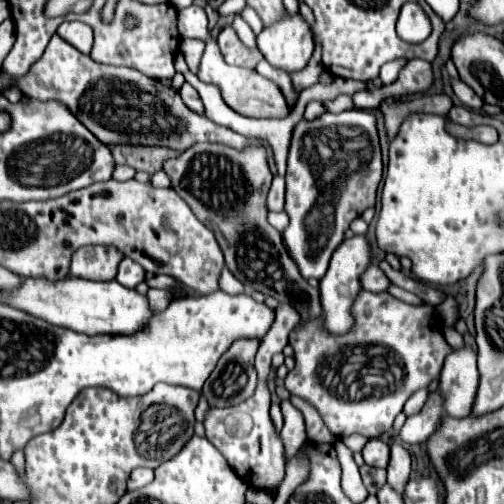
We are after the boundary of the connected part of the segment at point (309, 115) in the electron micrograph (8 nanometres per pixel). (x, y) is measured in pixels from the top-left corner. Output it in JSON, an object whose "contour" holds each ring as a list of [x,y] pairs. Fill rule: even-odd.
{"contour":[[[310,101],[310,103],[306,105],[306,113],[303,115],[304,121],[312,121],[314,117],[320,117],[324,111],[326,111],[326,109],[322,107],[320,101]]]}

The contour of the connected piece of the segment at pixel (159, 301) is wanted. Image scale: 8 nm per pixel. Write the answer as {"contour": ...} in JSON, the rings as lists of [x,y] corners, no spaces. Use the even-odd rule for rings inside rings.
{"contour":[[[149,289],[147,297],[150,301],[150,307],[152,307],[156,312],[165,310],[172,301],[172,295],[170,295],[168,291],[161,289]]]}

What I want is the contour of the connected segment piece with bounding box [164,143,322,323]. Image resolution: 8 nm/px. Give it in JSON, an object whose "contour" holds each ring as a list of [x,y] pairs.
{"contour":[[[196,143],[180,157],[164,161],[164,171],[170,175],[174,191],[190,205],[194,215],[200,221],[210,221],[226,267],[246,289],[270,295],[280,303],[290,303],[300,313],[300,323],[322,315],[318,289],[306,283],[284,247],[282,235],[268,223],[266,195],[272,183],[272,171],[266,147],[236,151],[220,143]]]}

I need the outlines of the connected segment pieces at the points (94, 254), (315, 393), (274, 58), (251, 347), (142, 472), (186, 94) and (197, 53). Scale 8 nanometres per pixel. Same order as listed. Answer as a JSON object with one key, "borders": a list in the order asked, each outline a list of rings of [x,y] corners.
{"borders":[[[[84,245],[74,251],[68,275],[90,281],[112,281],[122,259],[124,255],[114,247]]],[[[360,291],[352,311],[356,317],[356,327],[348,335],[328,335],[322,329],[322,317],[302,327],[298,325],[290,333],[290,345],[296,353],[296,369],[288,373],[286,389],[308,399],[336,437],[350,437],[360,433],[368,439],[374,439],[392,429],[396,415],[404,409],[404,403],[414,391],[428,387],[430,381],[440,375],[444,357],[452,349],[444,341],[434,307],[430,305],[408,305],[388,295],[386,291]]],[[[288,13],[264,27],[256,35],[256,43],[270,65],[286,69],[288,73],[304,69],[314,51],[312,31],[300,13]]],[[[236,339],[218,359],[216,369],[204,383],[204,397],[210,405],[230,407],[248,399],[256,389],[254,355],[260,339]]],[[[146,467],[134,469],[132,475],[130,475],[130,479],[128,479],[128,489],[130,491],[132,489],[140,489],[140,487],[152,483],[152,481],[154,481],[154,469],[146,469]]],[[[184,83],[184,85],[180,87],[180,95],[182,95],[184,103],[186,103],[192,111],[204,115],[204,105],[200,103],[200,95],[198,95],[198,91],[196,91],[190,83]]],[[[182,39],[182,43],[180,43],[180,51],[184,53],[186,63],[194,75],[196,75],[196,69],[200,67],[202,49],[204,49],[204,43],[200,39]]]]}

